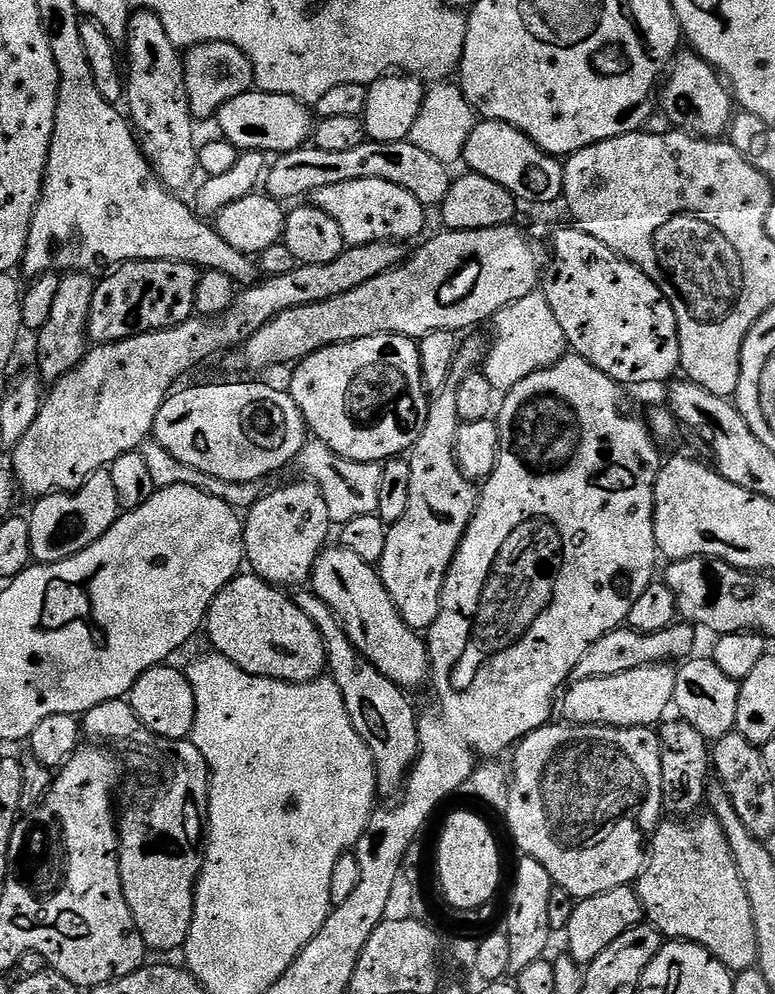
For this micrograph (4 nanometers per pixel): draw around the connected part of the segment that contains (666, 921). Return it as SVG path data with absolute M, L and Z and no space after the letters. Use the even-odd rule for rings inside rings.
M697 814L691 818L672 818L661 823L650 837L650 851L646 856L644 871L640 874L640 879L636 881L634 887L638 898L644 907L644 914L647 923L660 931L661 936L669 941L687 940L690 944L697 944L705 948L714 958L718 958L727 966L728 971L733 974L747 972L755 969L758 964L758 938L754 934L754 914L750 910L750 898L746 898L746 886L742 886L742 878L738 874L738 866L734 862L734 854L730 850L730 842L726 842L726 834L722 826L711 814Z

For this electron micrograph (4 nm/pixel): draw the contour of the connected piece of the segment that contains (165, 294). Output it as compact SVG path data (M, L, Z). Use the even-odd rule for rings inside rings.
M130 260L108 274L97 283L94 302L90 302L88 339L93 345L125 340L140 332L157 332L193 319L196 287L201 278L193 264L177 260Z

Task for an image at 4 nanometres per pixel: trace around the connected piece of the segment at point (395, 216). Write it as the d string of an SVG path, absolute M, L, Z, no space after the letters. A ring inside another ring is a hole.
M358 178L354 182L322 186L311 193L310 204L338 222L338 230L342 230L342 238L348 246L383 240L409 242L424 228L425 205L420 204L410 190L402 190L402 186L394 186L394 182L382 182L378 178Z

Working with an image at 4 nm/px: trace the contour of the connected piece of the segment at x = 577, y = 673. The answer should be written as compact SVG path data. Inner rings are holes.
M677 622L658 634L642 634L627 626L615 628L613 632L598 638L598 642L594 642L594 646L590 646L586 654L582 654L582 662L578 662L578 666L572 671L571 679L577 681L586 678L606 678L647 664L683 661L693 655L692 647L696 644L696 635L697 629L687 622Z

